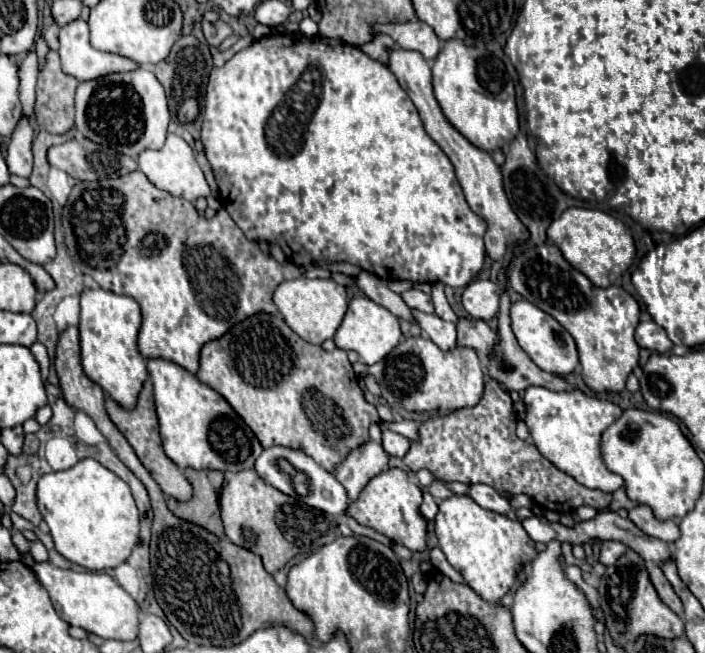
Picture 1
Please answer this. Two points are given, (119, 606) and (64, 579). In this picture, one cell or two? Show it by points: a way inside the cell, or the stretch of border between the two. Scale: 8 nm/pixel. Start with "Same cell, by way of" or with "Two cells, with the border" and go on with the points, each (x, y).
Same cell, by way of (79, 597)

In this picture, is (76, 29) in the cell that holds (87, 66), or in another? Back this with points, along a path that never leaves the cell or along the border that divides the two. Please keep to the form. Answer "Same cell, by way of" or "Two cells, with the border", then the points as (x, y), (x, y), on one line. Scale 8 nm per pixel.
Same cell, by way of (73, 41)

